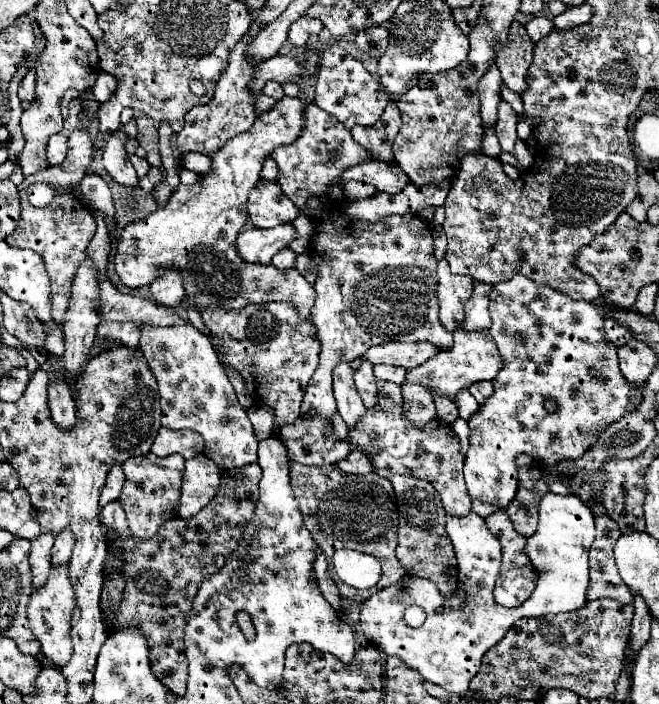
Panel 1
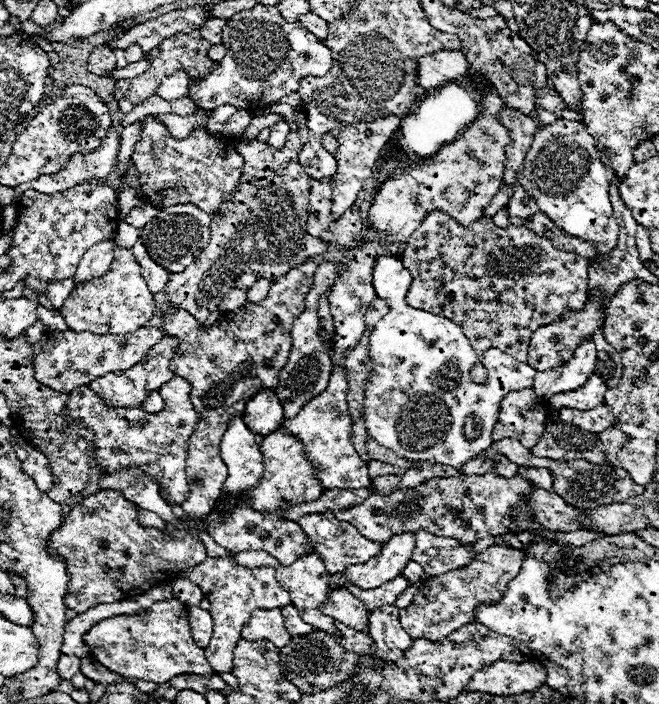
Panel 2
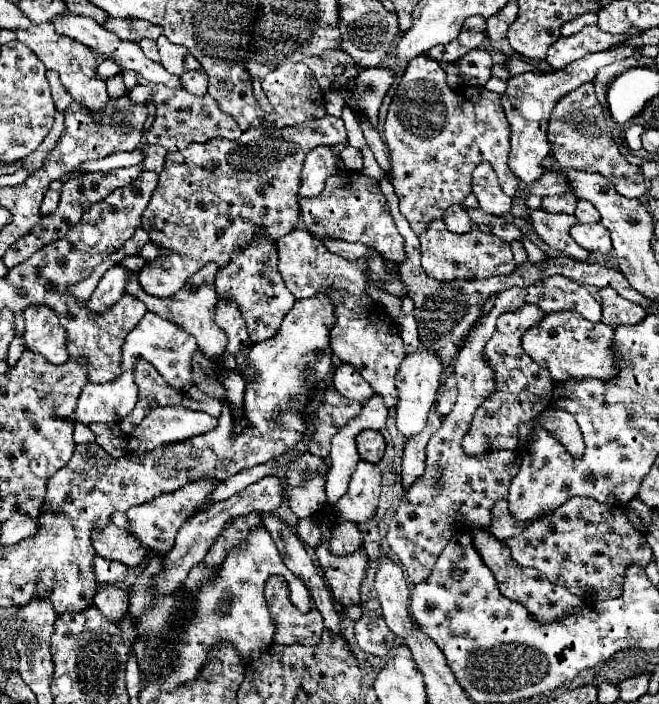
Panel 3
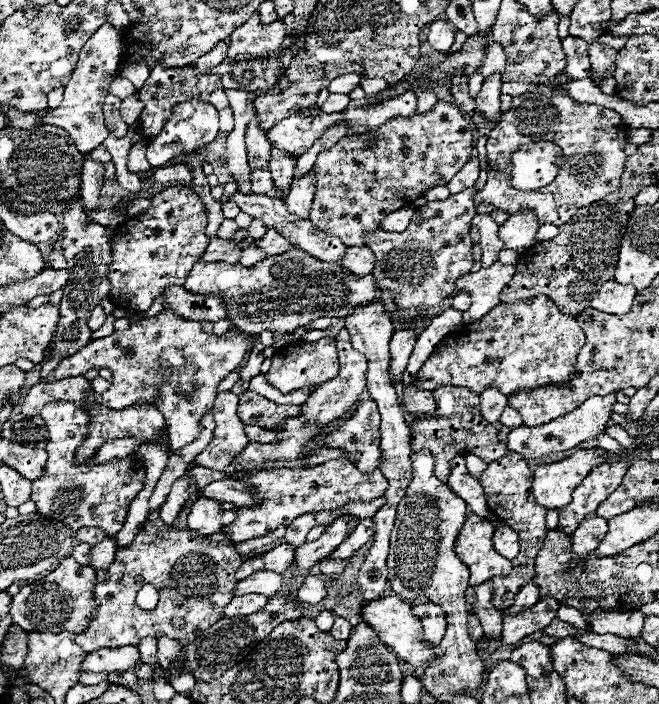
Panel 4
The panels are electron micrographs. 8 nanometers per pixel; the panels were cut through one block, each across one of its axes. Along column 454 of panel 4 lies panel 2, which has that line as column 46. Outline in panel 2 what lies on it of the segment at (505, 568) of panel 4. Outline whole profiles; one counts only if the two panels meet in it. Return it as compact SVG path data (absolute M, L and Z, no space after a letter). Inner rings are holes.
M100 490L76 504L64 516L60 528L50 534L46 552L66 562L68 588L64 602L70 610L86 612L94 604L110 604L142 594L162 580L174 578L182 568L192 568L206 560L206 546L196 528L180 518L182 530L172 522L166 522L166 534L144 528L138 522L138 508L116 490Z

